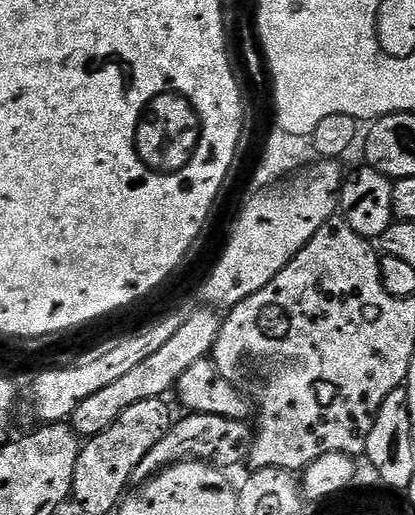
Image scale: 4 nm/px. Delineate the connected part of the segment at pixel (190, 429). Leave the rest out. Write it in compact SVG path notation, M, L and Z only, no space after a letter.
M190 412L185 418L174 420L173 426L155 443L151 455L143 458L143 463L135 467L133 481L144 483L150 477L167 468L168 465L178 465L180 461L216 462L218 466L237 465L248 462L249 448L253 445L253 433L244 420L227 418L223 415L199 414Z

